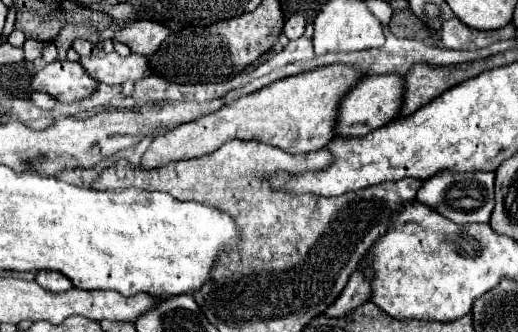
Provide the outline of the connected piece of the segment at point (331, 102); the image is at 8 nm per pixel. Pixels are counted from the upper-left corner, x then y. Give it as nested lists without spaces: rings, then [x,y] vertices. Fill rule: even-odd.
[[[328,65],[280,79],[256,93],[236,99],[222,111],[214,111],[214,115],[204,115],[194,123],[184,123],[174,131],[166,131],[166,135],[158,135],[158,139],[154,139],[148,151],[142,155],[140,167],[150,169],[172,161],[202,157],[233,139],[266,143],[292,155],[324,149],[334,137],[336,103],[340,103],[342,95],[360,77],[362,73],[348,65]]]

